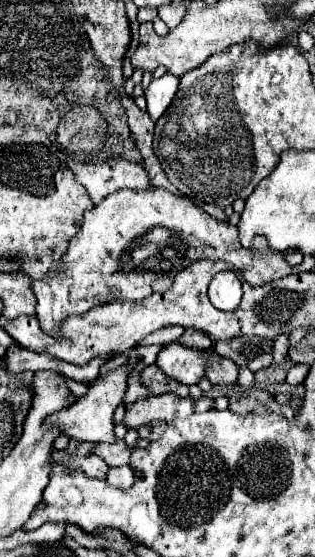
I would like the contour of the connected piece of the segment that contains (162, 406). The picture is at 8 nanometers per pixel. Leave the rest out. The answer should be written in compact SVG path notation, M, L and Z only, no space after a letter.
M164 393L164 395L146 397L132 405L126 405L126 415L122 423L126 427L140 427L150 421L166 421L170 425L174 423L174 419L188 417L190 413L208 411L212 407L214 407L214 401L208 397L202 397L202 399L184 397L182 399L178 395Z

